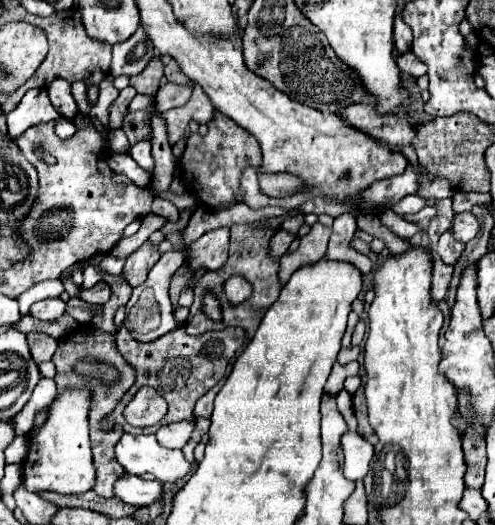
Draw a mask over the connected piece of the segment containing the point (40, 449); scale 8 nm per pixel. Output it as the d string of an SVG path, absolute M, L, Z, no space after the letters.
M66 390L56 402L52 402L46 424L30 434L30 450L26 462L22 462L24 486L30 492L52 490L58 494L82 494L94 488L96 470L88 438L88 406L88 390Z

